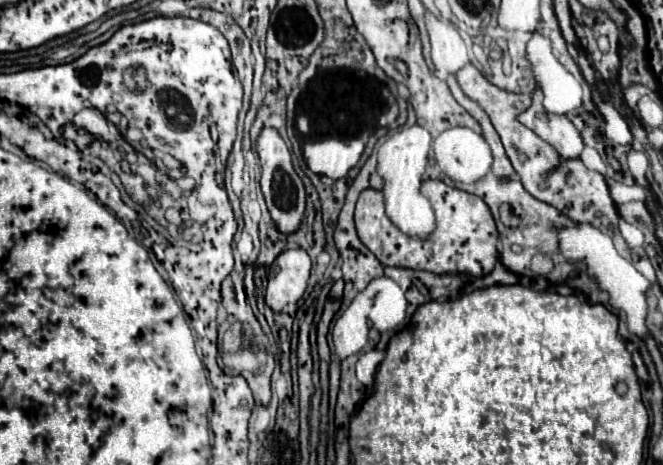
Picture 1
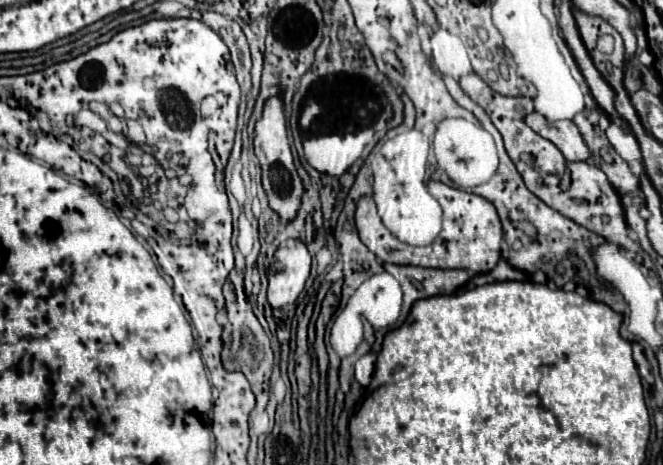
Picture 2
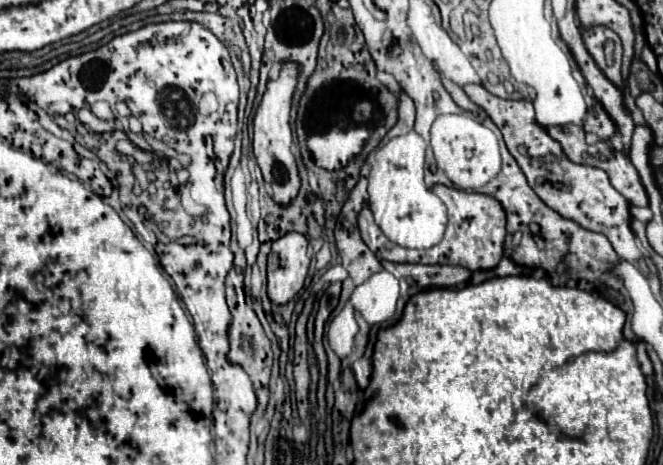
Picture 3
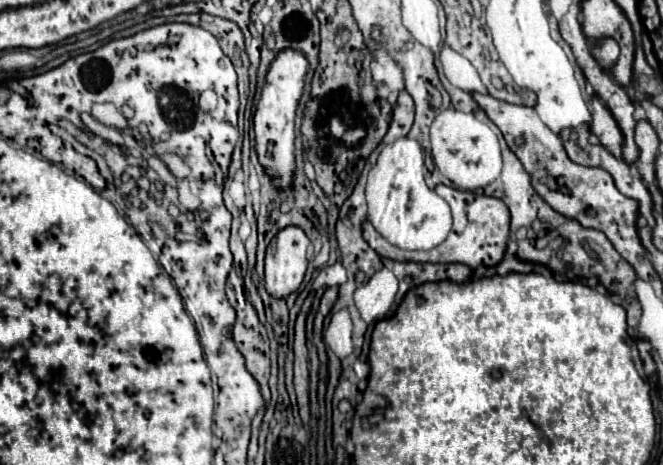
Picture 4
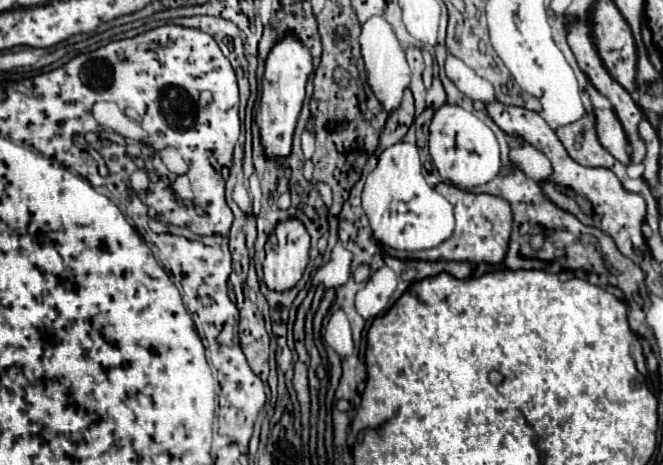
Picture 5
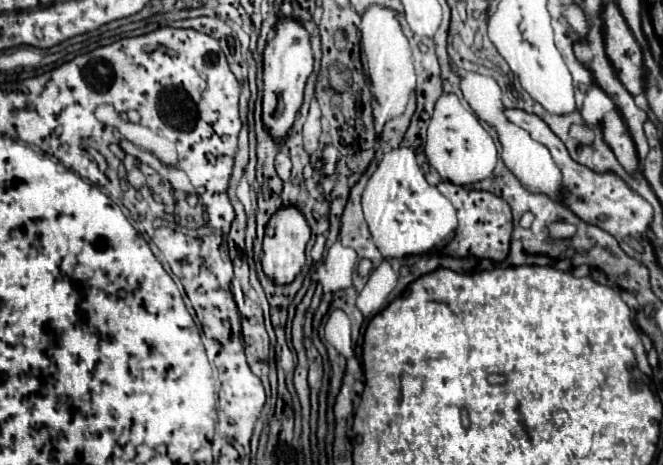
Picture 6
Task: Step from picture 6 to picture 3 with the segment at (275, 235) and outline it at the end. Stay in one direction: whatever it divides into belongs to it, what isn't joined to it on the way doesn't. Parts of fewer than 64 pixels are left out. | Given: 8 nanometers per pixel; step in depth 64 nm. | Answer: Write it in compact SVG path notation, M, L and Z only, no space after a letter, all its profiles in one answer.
M290 232L272 244L268 256L268 298L272 304L288 304L302 290L310 266L306 248L308 240L298 232Z

